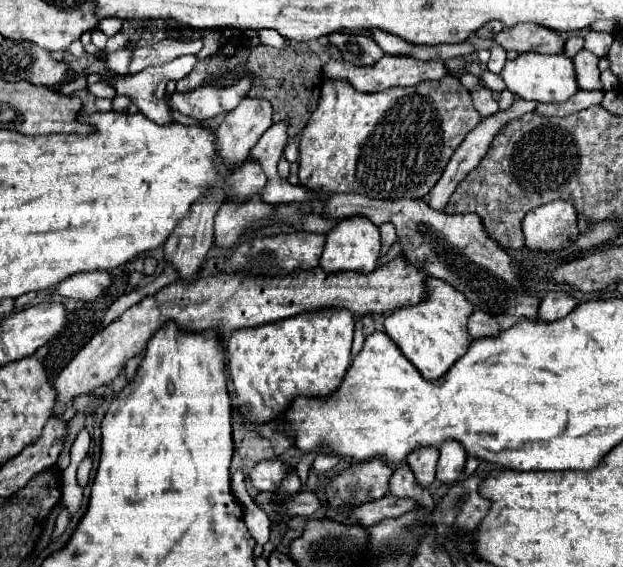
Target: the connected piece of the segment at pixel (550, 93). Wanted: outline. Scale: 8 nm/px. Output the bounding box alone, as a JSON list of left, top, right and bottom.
[501,53,579,103]

